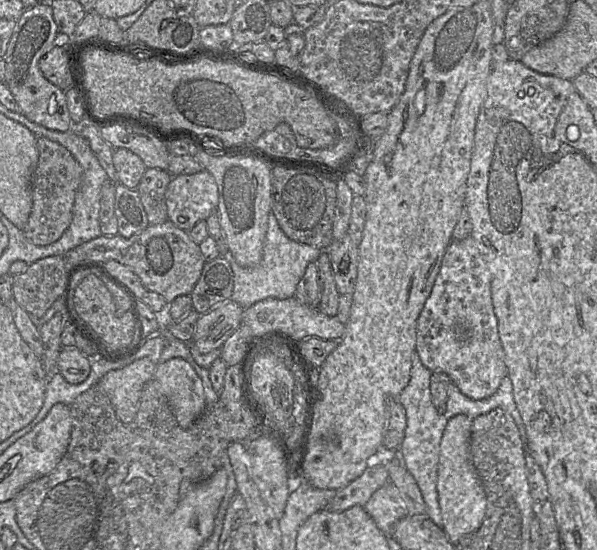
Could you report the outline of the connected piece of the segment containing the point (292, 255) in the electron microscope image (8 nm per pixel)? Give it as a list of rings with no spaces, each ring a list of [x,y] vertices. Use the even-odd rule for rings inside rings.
[[[270,211],[261,262],[256,267],[245,268],[240,266],[231,256],[229,257],[234,278],[231,299],[243,309],[247,309],[266,298],[287,299],[294,297],[297,285],[308,264],[316,262],[320,253],[321,250],[317,248],[289,239],[281,230],[275,215]]]

